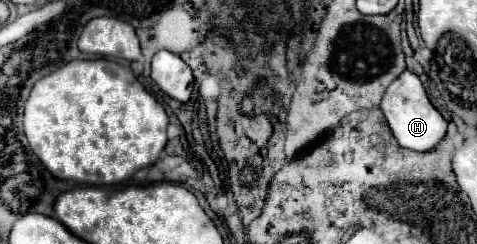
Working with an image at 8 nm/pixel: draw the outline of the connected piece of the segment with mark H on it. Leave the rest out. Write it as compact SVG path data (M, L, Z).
M404 70L386 88L386 92L382 96L382 102L380 102L380 108L384 112L384 118L386 118L392 134L396 136L400 146L404 146L404 148L422 152L422 150L428 150L428 148L436 146L442 140L442 136L446 134L446 120L442 118L442 114L428 100L420 78L410 70Z

